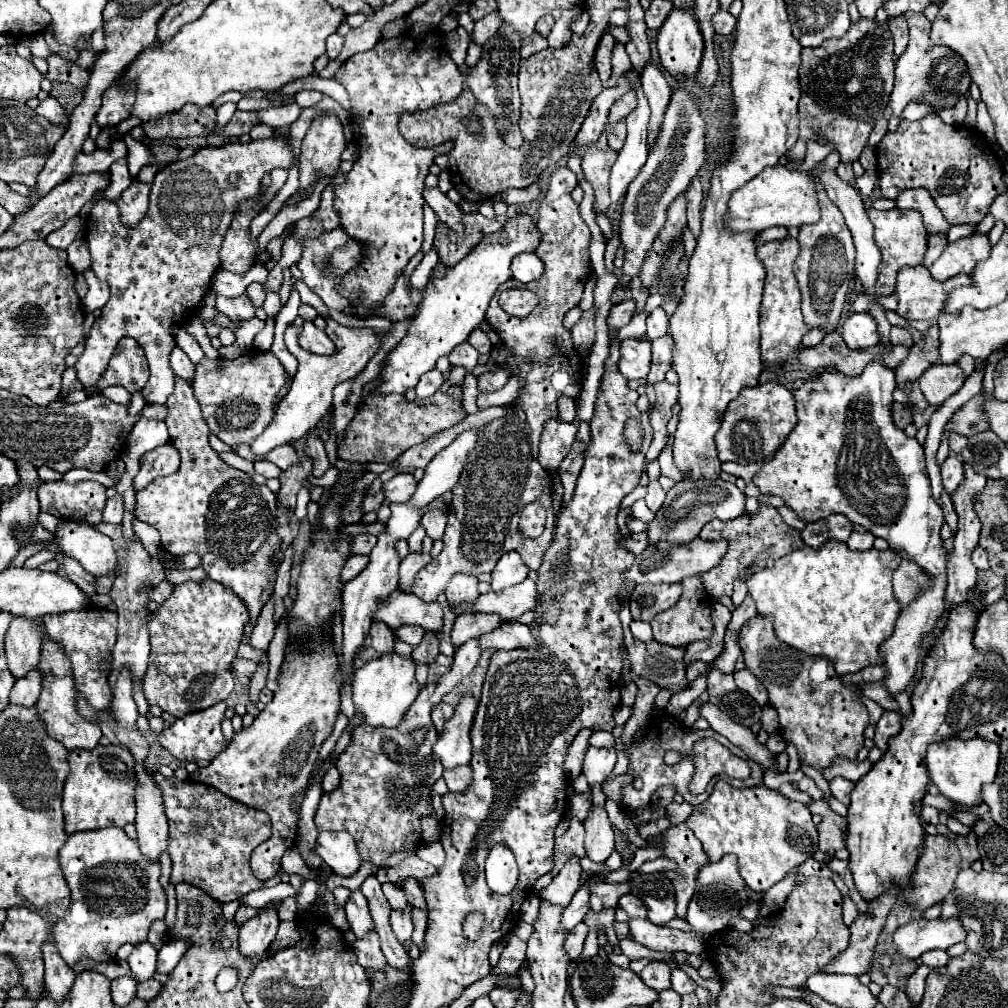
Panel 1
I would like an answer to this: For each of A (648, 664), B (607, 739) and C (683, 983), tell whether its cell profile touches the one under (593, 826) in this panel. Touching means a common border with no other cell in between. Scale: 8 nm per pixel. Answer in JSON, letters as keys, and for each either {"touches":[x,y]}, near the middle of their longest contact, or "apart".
{"A":"apart","B":"apart","C":"apart"}

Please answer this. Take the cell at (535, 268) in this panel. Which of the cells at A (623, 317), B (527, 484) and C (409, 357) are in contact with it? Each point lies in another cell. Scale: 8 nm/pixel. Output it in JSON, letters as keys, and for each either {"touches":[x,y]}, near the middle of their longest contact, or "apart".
{"A":"apart","B":{"touches":[543,266]},"C":{"touches":[514,256]}}

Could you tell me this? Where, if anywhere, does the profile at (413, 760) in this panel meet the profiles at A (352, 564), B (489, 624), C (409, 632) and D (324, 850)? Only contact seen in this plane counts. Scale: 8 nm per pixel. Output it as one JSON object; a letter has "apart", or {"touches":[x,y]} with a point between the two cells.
{"A":"apart","B":{"touches":[467,640]},"C":"apart","D":{"touches":[349,834]}}

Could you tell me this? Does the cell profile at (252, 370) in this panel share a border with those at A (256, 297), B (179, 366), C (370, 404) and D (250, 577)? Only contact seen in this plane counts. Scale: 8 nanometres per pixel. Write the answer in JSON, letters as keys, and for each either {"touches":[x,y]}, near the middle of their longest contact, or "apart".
{"A":"apart","B":{"touches":[194,372]},"C":"apart","D":{"touches":[199,406]}}

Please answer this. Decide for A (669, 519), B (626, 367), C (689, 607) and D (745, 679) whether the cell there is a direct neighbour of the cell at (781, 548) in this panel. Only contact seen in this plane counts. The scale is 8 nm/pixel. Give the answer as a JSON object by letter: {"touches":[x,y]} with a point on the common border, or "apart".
{"A":{"touches":[720,519]},"B":"apart","C":{"touches":[704,588]},"D":"apart"}

